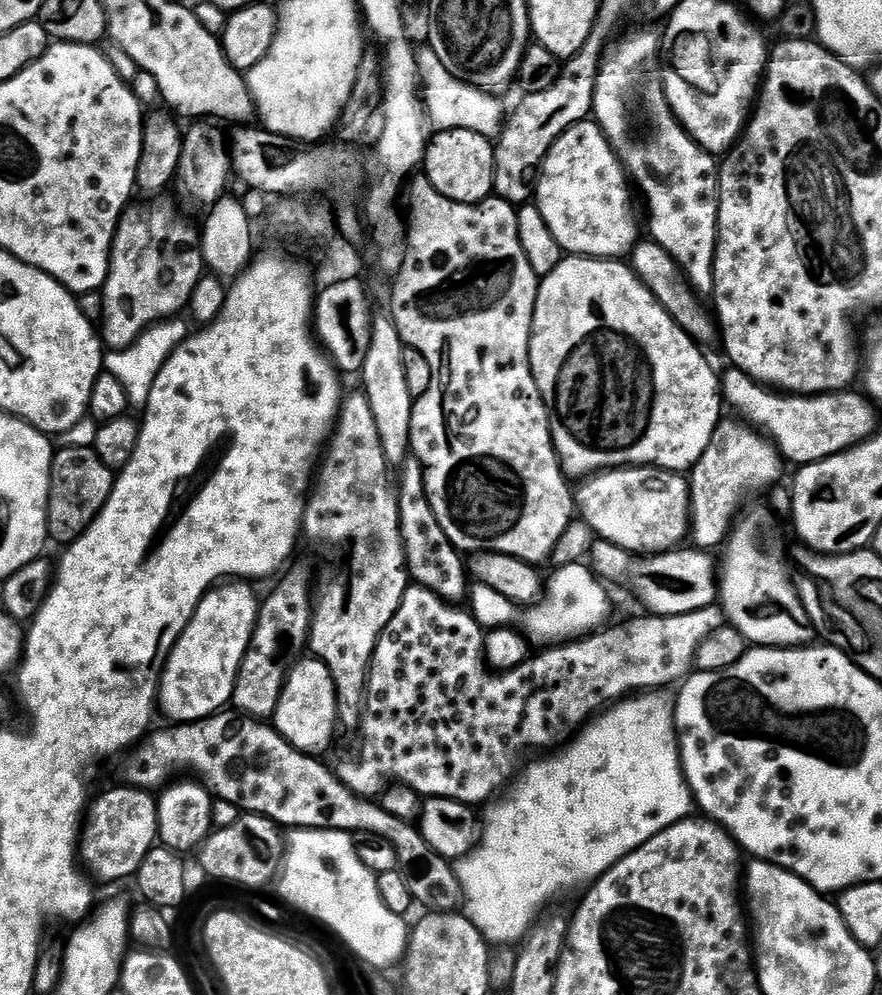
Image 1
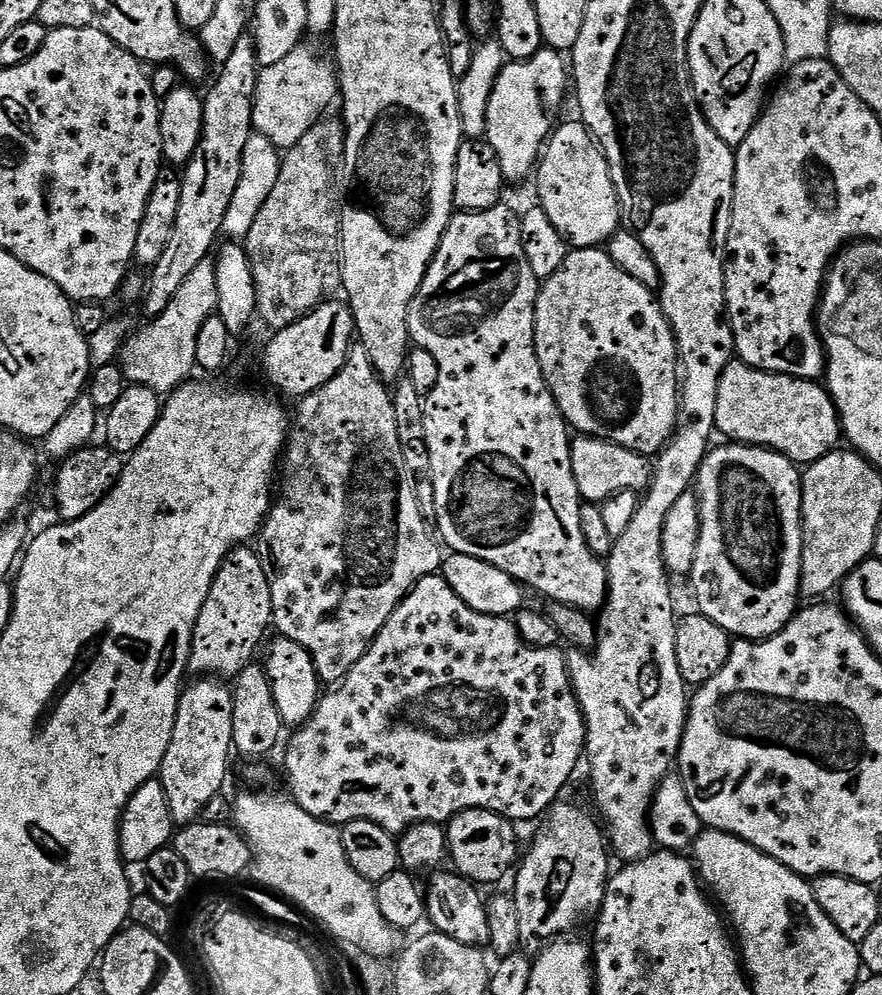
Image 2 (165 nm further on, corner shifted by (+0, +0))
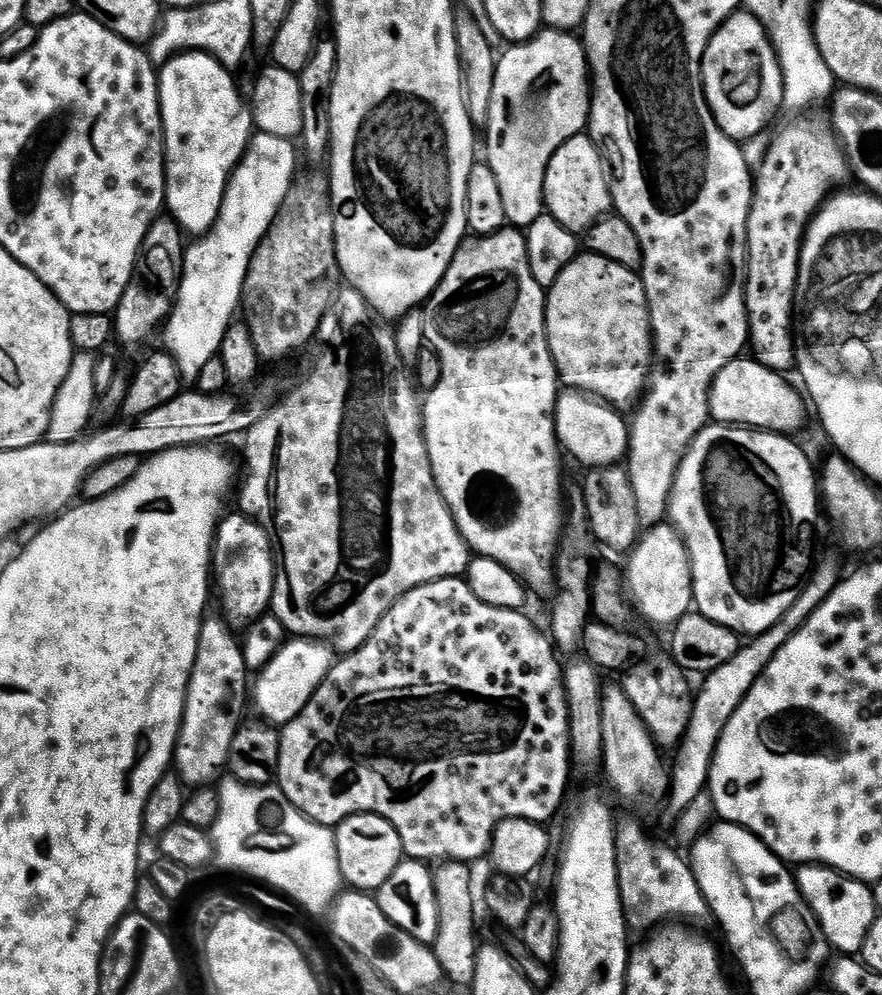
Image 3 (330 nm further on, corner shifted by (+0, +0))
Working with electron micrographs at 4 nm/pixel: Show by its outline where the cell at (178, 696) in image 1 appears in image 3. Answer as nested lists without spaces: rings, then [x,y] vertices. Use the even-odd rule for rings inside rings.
[[[225,515],[216,529],[216,543],[212,550],[214,588],[220,591],[223,615],[229,621],[237,620],[241,626],[247,626],[269,611],[276,581],[276,561],[272,540],[262,525],[250,516],[235,515]]]

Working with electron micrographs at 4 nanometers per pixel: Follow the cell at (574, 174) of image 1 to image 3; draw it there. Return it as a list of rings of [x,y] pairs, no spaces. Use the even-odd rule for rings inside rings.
[[[581,134],[570,138],[550,158],[544,183],[544,202],[547,215],[577,234],[587,233],[613,207],[610,176],[601,149],[591,136]]]

